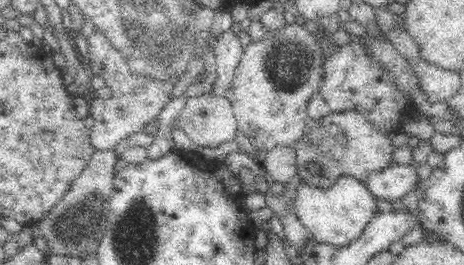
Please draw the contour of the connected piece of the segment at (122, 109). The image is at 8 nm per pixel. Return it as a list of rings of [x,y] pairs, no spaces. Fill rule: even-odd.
[[[95,26],[94,30],[87,37],[87,59],[82,61],[91,75],[99,75],[105,80],[104,89],[109,92],[107,99],[97,97],[89,101],[89,117],[94,122],[91,129],[94,149],[107,149],[131,137],[133,133],[145,132],[153,123],[159,126],[161,111],[173,101],[171,95],[182,74],[174,73],[173,76],[163,79],[149,76],[147,72],[133,71],[129,60],[109,40],[107,30],[103,30],[101,26]]]

